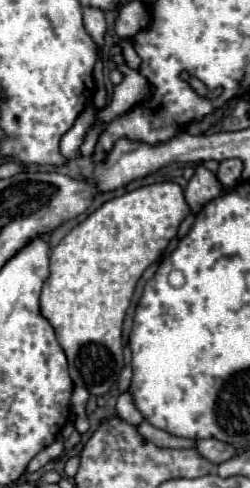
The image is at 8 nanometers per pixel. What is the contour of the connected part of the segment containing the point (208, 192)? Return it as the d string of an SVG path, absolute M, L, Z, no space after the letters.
M199 164L199 166L195 168L193 178L189 180L189 184L187 184L187 188L185 188L185 200L187 200L189 208L191 208L191 213L184 219L178 229L177 238L179 240L188 234L197 217L197 212L201 210L201 206L207 204L209 200L217 198L219 194L223 194L223 188L221 188L221 184L217 182L215 174L209 172L205 166Z

